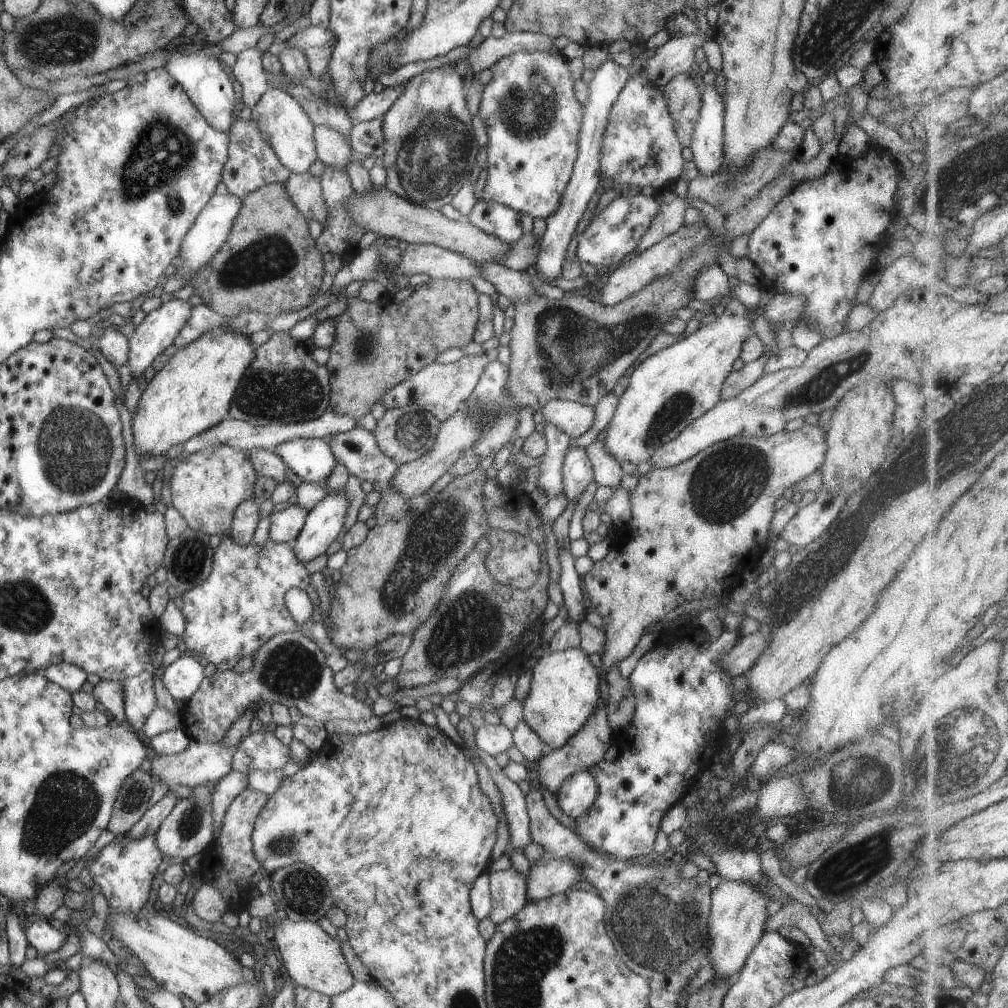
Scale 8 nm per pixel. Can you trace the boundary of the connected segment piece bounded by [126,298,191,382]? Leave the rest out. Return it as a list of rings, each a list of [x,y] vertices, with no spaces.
[[[169,298],[163,300],[163,303],[152,312],[149,312],[141,323],[135,328],[131,337],[128,338],[128,354],[126,365],[131,373],[131,380],[139,381],[146,368],[149,367],[153,360],[163,351],[169,344],[173,343],[175,336],[183,327],[185,320],[189,318],[190,306],[186,302]]]

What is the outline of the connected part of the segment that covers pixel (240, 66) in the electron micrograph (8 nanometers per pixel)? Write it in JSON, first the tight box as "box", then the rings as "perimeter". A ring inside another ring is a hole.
{"box":[231,47,267,108],"perimeter":[[[255,47],[244,49],[236,56],[235,65],[231,68],[235,85],[241,89],[241,99],[250,108],[267,90],[267,73],[263,70],[260,57],[262,53]]]}

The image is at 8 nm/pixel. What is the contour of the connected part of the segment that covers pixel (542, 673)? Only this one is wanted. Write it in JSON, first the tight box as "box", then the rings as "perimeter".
{"box":[523,647,599,749],"perimeter":[[[579,647],[554,651],[541,656],[532,666],[529,692],[523,703],[523,721],[542,741],[546,749],[560,748],[576,734],[598,708],[599,676]]]}

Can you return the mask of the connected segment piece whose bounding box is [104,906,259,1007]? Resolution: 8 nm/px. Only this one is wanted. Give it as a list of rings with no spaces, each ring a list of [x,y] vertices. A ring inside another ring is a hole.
[[[109,906],[105,914],[105,928],[137,957],[149,973],[159,991],[186,996],[195,1007],[206,1002],[215,992],[242,981],[259,980],[257,969],[242,967],[237,958],[227,953],[217,942],[169,920],[162,914],[149,918],[135,918],[132,913],[121,913]]]

